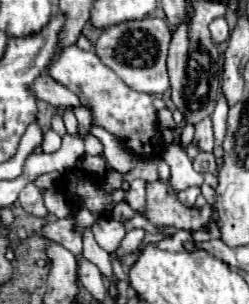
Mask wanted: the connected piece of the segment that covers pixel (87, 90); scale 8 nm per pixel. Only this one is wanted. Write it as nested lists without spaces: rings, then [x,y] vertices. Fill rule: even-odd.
[[[76,45],[62,49],[60,57],[52,63],[48,75],[60,85],[68,87],[72,93],[76,93],[82,107],[88,107],[92,111],[92,123],[110,131],[130,153],[148,157],[162,151],[160,125],[156,109],[152,105],[154,97],[148,93],[132,91],[112,69],[108,69],[98,59],[94,51],[82,51]]]

